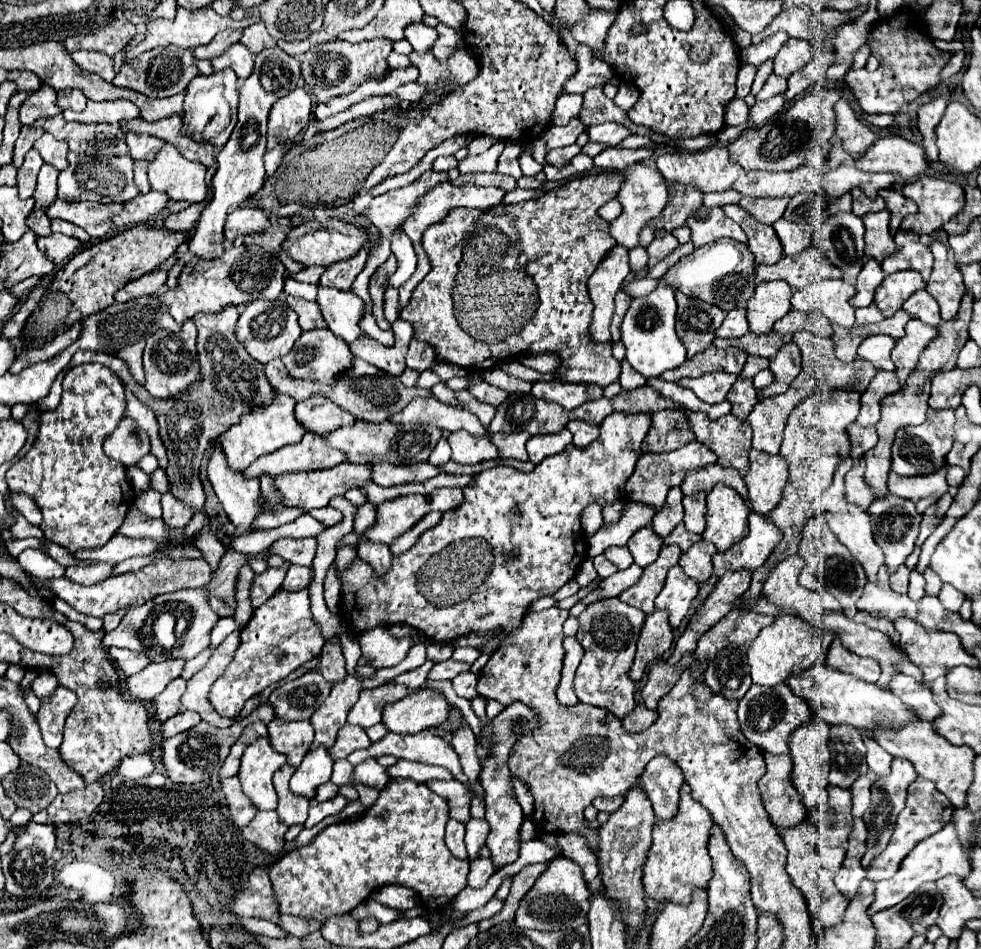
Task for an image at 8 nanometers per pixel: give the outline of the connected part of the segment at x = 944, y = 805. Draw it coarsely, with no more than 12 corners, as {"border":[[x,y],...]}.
{"border":[[918,777],[888,847],[866,877],[888,879],[900,861],[952,819],[954,805]]}

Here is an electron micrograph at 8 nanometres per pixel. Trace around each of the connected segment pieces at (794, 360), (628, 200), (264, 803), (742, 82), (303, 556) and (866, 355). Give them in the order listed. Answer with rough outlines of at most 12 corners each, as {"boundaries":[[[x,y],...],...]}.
{"boundaries":[[[786,343],[770,359],[774,383],[762,397],[784,393],[802,369],[800,349]],[[636,163],[624,171],[610,223],[618,245],[634,249],[642,227],[668,203],[656,167]],[[268,737],[244,751],[240,781],[258,809],[276,809],[274,771],[286,763]],[[741,65],[736,81],[736,98],[751,92],[757,67]],[[315,537],[284,538],[274,553],[294,565],[310,567]],[[870,335],[858,347],[876,369],[892,371],[890,335]]]}

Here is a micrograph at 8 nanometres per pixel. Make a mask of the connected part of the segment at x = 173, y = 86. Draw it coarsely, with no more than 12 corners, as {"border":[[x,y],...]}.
{"border":[[156,47],[114,77],[148,97],[170,97],[200,75],[190,49]]}

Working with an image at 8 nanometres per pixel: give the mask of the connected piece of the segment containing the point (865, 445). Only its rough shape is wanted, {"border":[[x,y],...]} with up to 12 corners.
{"border":[[848,425],[852,455],[864,455],[878,441],[876,427]]}

